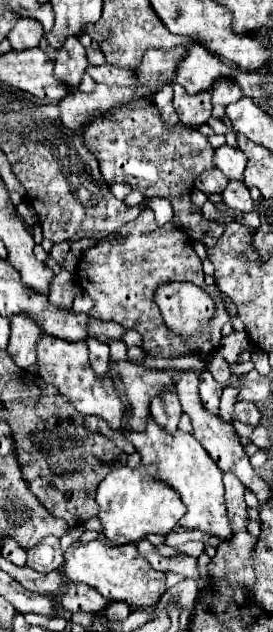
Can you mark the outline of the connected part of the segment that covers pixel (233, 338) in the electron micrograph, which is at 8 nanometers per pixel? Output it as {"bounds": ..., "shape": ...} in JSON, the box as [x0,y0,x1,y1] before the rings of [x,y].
{"bounds":[218,331,252,363],"shape":[[[234,331],[229,336],[223,337],[218,353],[222,355],[228,363],[236,363],[241,351],[251,349],[252,343],[244,331]]]}

